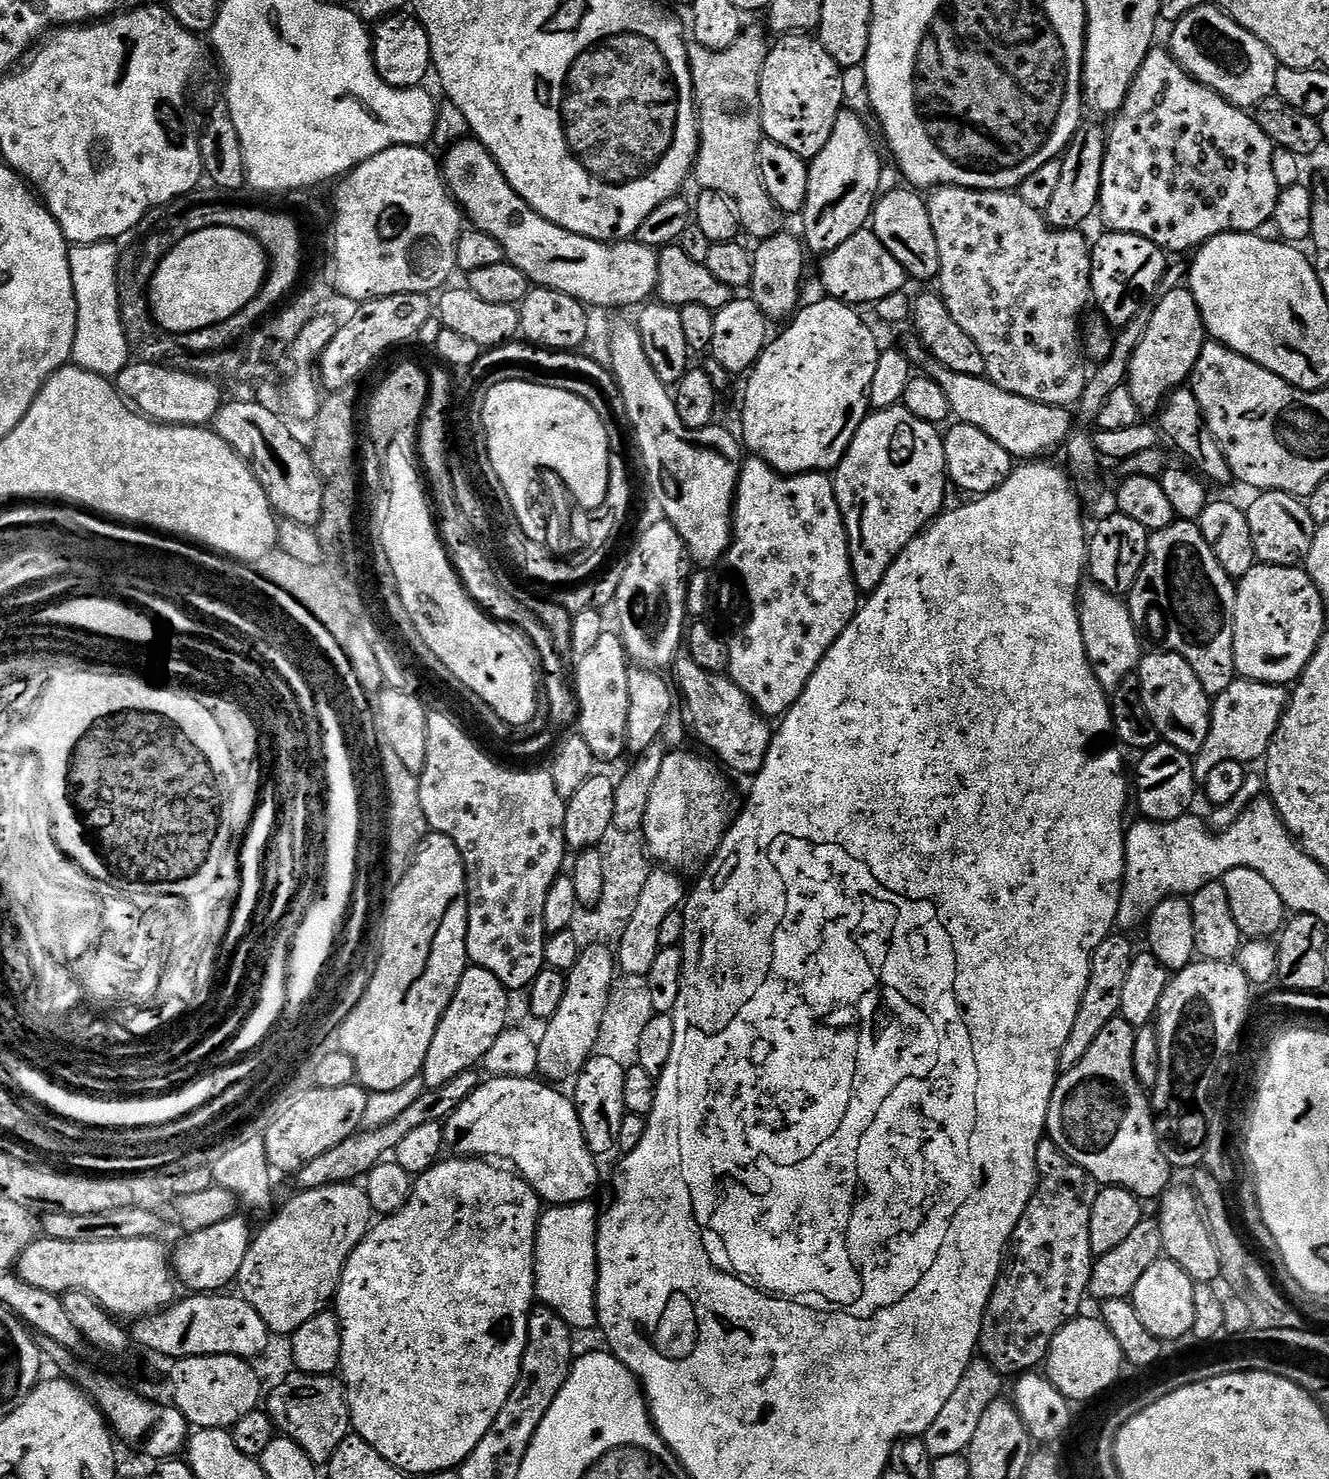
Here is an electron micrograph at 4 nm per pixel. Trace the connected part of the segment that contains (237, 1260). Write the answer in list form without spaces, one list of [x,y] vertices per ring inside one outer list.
[[[242,1214],[231,1216],[208,1230],[191,1232],[173,1251],[173,1273],[177,1281],[194,1294],[217,1293],[239,1277],[251,1244],[252,1229]]]

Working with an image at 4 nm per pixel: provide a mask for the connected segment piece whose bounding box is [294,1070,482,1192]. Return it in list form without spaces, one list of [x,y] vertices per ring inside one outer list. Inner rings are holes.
[[[476,1070],[463,1072],[458,1074],[458,1078],[450,1078],[446,1086],[425,1090],[418,1098],[418,1102],[412,1103],[406,1111],[398,1114],[394,1122],[386,1122],[386,1126],[381,1128],[361,1130],[356,1135],[346,1138],[346,1142],[338,1142],[334,1150],[326,1150],[326,1154],[318,1154],[318,1158],[310,1158],[310,1162],[306,1162],[300,1167],[299,1172],[295,1173],[294,1180],[297,1184],[295,1187],[309,1192],[318,1190],[322,1186],[350,1184],[367,1177],[368,1172],[374,1170],[374,1166],[385,1163],[395,1153],[398,1142],[402,1142],[406,1134],[411,1134],[417,1126],[426,1126],[426,1122],[441,1123],[447,1120],[448,1115],[454,1110],[458,1110],[458,1106],[462,1106],[464,1099],[482,1083],[482,1076],[478,1073],[480,1072]]]

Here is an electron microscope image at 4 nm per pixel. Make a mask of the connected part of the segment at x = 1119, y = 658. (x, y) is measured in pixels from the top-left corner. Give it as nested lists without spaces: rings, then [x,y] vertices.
[[[1088,582],[1080,589],[1078,597],[1080,610],[1080,630],[1082,642],[1086,648],[1088,661],[1106,690],[1115,690],[1126,677],[1133,675],[1140,667],[1140,636],[1136,633],[1136,624],[1132,621],[1133,609],[1121,597],[1107,592],[1095,582]]]

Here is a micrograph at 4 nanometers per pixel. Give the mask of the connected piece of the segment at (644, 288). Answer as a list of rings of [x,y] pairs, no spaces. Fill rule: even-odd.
[[[475,138],[460,139],[451,145],[442,156],[442,175],[453,200],[460,205],[460,211],[478,229],[502,246],[507,263],[518,266],[522,274],[537,288],[558,290],[570,298],[580,301],[589,309],[595,308],[632,308],[643,305],[656,290],[658,282],[657,249],[640,244],[634,238],[619,242],[591,240],[573,232],[567,232],[554,222],[542,218],[525,202],[510,186],[508,179],[502,174],[498,162]]]

